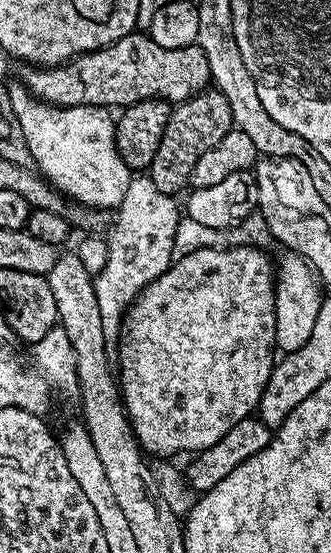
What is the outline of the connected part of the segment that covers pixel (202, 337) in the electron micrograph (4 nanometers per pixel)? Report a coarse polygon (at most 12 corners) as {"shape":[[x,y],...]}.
{"shape":[[203,248],[138,294],[119,390],[146,455],[211,448],[275,365],[275,264]]}

